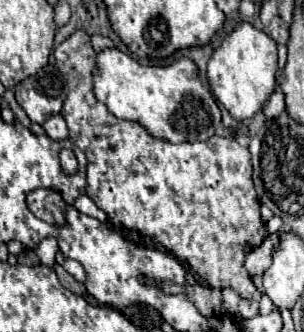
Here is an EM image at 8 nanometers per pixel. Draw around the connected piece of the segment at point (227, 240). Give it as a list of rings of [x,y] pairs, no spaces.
[[[84,29],[74,31],[64,43],[54,51],[56,65],[66,77],[68,95],[62,105],[62,117],[68,123],[68,139],[86,153],[86,195],[102,209],[110,223],[126,229],[134,229],[142,235],[154,237],[160,241],[178,261],[190,265],[204,283],[216,289],[232,287],[240,297],[260,299],[252,279],[248,277],[242,261],[246,253],[262,243],[266,237],[266,227],[260,219],[258,197],[254,197],[254,185],[250,181],[252,165],[250,151],[244,143],[238,143],[234,137],[214,135],[208,141],[196,143],[170,143],[164,139],[152,137],[140,123],[124,121],[114,117],[106,105],[96,101],[92,93],[92,69],[94,69],[94,49],[90,35]]]

